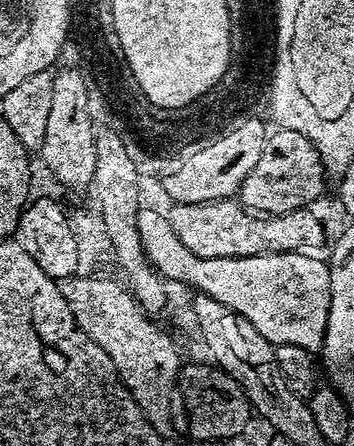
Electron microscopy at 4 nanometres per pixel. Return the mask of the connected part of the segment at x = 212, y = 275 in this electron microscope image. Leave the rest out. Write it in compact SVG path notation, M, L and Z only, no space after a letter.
M150 206L143 207L142 211L138 214L138 229L140 230L140 242L142 243L142 249L146 251L146 256L150 260L150 264L153 265L154 271L157 272L160 276L164 277L167 281L175 280L178 284L187 284L190 288L195 288L193 291L195 293L201 294L203 296L208 297L210 300L215 300L217 304L223 304L225 308L228 310L232 310L236 314L240 314L244 318L248 318L248 322L252 322L252 326L256 326L256 330L260 330L260 334L264 334L264 338L268 338L268 342L275 346L280 344L287 344L288 346L300 346L304 350L308 350L312 353L317 353L319 349L321 349L322 345L326 342L326 331L329 326L329 318L330 318L330 302L332 299L332 268L329 268L328 265L325 264L322 260L317 260L316 257L310 256L314 254L307 254L305 251L300 252L278 252L276 255L272 256L253 256L252 258L196 258L196 254L192 254L192 250L188 250L188 246L184 246L184 242L180 242L180 238L176 236L176 230L172 230L172 222L170 221L169 215L165 211L157 212L156 209L150 208Z

